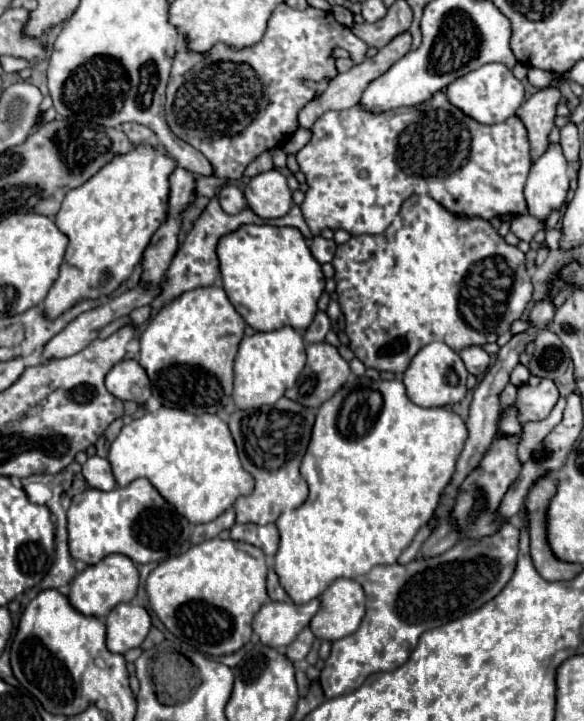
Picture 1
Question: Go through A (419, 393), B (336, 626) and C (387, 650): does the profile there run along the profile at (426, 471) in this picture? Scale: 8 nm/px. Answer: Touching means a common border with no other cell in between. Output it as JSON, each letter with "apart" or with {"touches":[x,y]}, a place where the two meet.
{"A":{"touches":[418,404]},"B":{"touches":[335,580]},"C":{"touches":[377,565]}}

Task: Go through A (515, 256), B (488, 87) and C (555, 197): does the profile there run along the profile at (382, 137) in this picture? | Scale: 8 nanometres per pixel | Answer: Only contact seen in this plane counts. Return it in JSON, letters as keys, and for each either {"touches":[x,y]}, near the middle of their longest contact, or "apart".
{"A":{"touches":[432,198]},"B":{"touches":[471,116]},"C":{"touches":[524,187]}}

